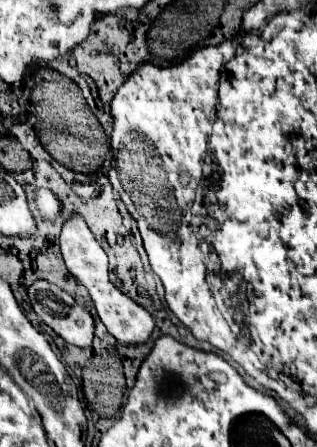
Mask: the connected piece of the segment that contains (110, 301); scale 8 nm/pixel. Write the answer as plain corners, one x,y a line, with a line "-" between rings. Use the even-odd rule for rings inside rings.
74,214
70,220
64,222
62,234
60,234
60,250
66,262
66,268
70,270
70,274
74,274
74,278
84,284
90,292
90,298
94,302
94,308
100,316
100,320
106,324
108,332
120,342
120,344
142,344
150,338
152,330
154,330
154,320
148,314
148,310
144,310
140,304
136,304
134,300
130,300
128,296
124,296
112,282
108,276
108,254
104,252
104,248
96,242
96,238
92,236
90,228
86,226
86,222

